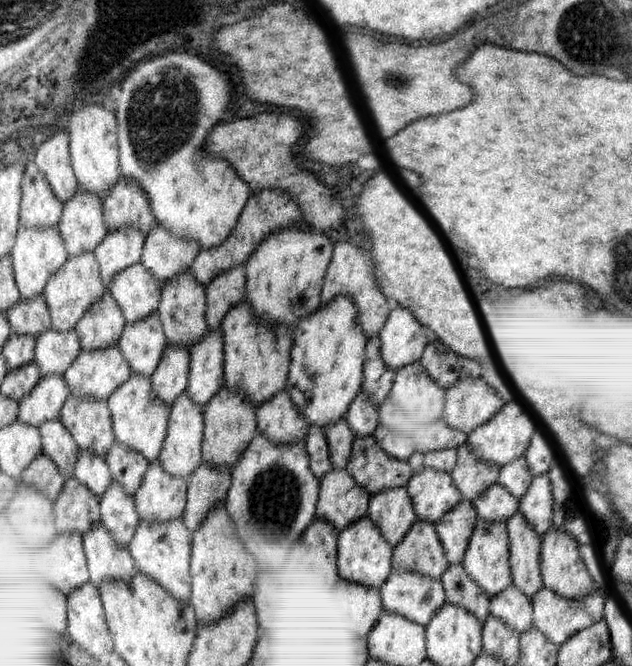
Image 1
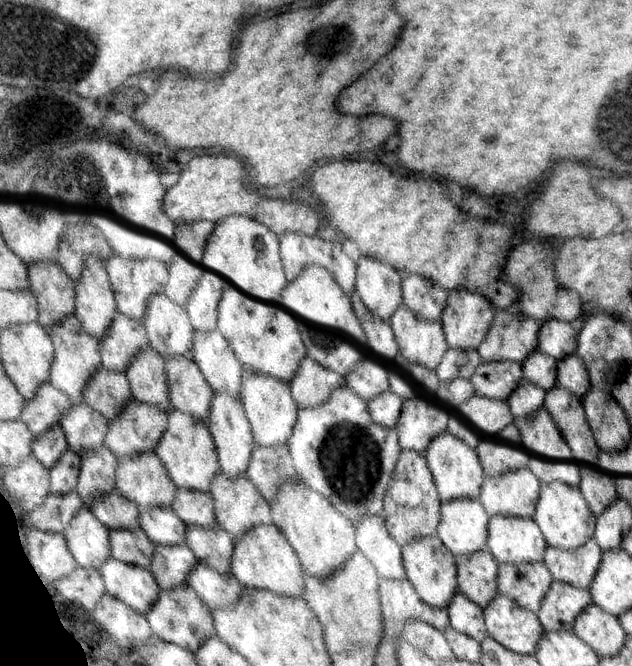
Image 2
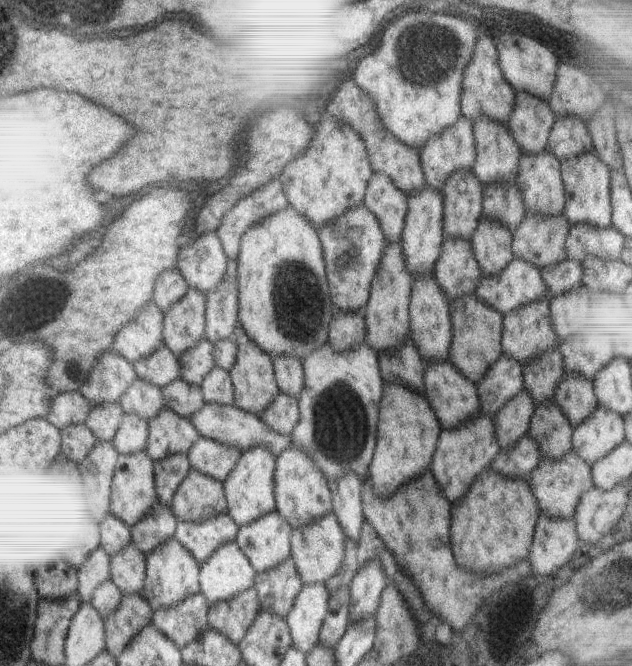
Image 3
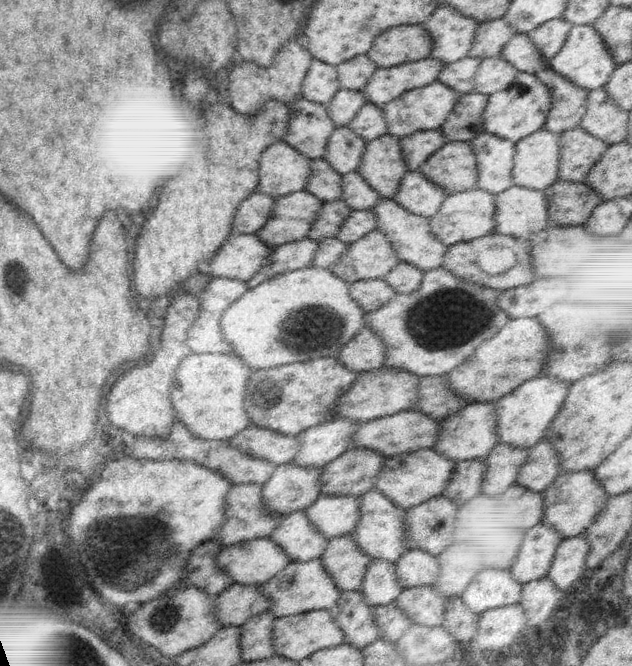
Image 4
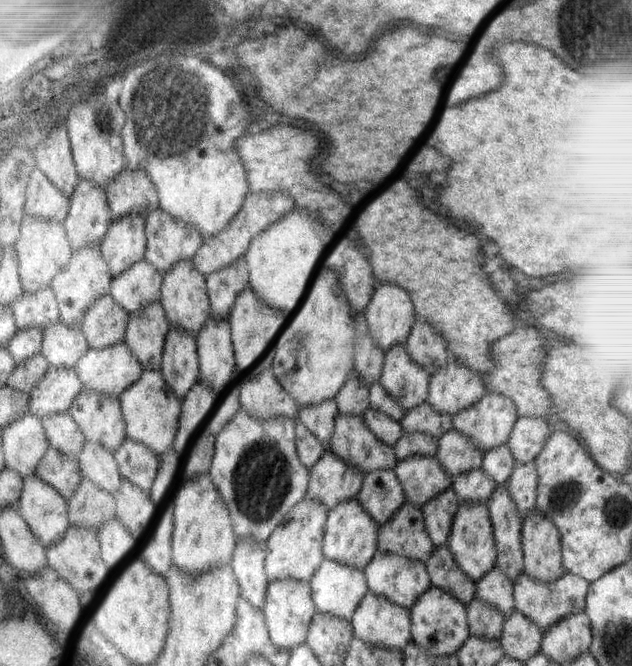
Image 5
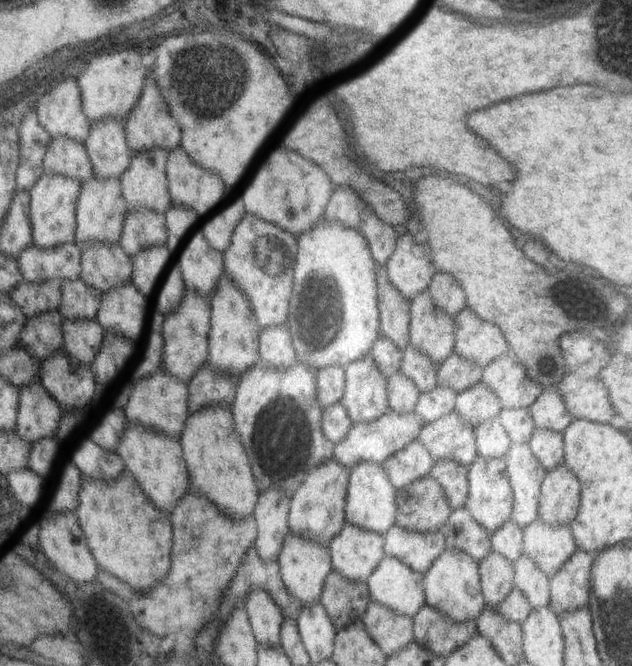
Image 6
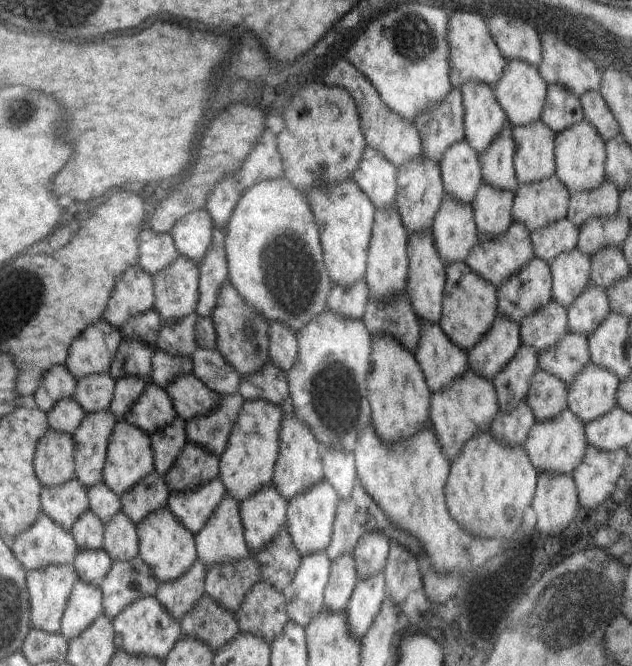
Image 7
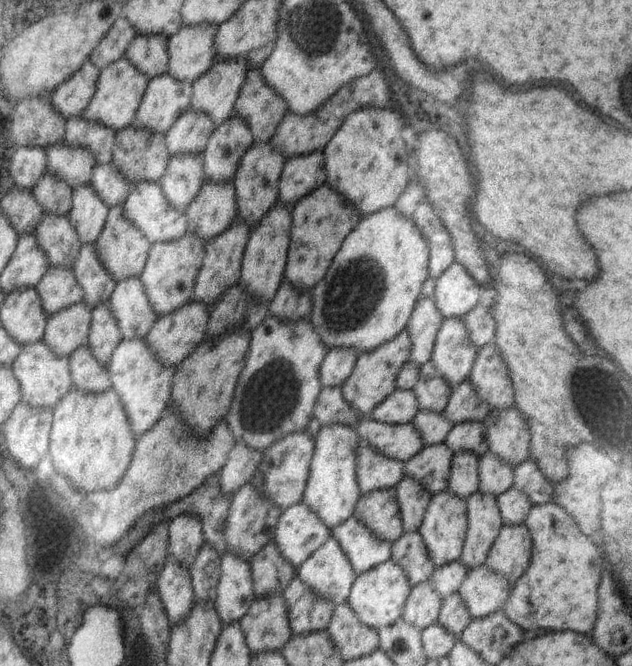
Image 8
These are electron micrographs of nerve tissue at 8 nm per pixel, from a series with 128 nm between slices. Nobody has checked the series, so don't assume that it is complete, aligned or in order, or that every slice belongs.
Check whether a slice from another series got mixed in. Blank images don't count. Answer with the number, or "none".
none

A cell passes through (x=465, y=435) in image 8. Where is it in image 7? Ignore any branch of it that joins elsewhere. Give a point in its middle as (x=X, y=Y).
(x=132, y=359)

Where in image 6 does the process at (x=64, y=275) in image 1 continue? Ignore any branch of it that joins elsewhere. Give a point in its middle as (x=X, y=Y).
(x=103, y=209)

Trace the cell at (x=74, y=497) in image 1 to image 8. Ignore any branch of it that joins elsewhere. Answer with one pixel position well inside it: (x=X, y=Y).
(x=68, y=332)

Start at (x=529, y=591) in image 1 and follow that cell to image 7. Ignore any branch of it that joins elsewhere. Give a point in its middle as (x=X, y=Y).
(x=90, y=439)

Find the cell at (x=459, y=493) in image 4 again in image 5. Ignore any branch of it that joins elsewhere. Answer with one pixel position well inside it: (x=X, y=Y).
(x=136, y=460)

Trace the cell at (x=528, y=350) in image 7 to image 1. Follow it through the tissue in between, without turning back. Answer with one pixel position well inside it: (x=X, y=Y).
(x=119, y=512)

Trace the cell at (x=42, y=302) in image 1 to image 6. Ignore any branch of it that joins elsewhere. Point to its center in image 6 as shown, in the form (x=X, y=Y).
(x=63, y=263)

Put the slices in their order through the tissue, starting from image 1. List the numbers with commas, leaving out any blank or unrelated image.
1, 5, 2, 4, 6, 3, 8, 7

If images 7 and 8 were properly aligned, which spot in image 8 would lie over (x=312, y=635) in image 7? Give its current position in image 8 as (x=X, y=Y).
(x=217, y=619)

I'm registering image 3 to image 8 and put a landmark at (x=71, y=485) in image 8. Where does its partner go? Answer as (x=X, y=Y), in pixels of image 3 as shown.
(x=495, y=559)

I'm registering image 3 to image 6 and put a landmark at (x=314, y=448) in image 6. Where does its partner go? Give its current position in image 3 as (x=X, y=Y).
(x=310, y=453)

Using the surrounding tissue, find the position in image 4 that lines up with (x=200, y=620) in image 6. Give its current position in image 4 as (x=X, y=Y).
(x=628, y=332)

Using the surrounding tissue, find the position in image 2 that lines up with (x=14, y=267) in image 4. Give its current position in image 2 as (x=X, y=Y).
(x=352, y=30)

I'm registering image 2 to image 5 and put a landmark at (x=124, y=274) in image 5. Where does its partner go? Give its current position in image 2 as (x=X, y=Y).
(x=111, y=352)

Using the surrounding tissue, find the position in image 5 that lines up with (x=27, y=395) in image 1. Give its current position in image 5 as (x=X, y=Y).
(x=32, y=405)

